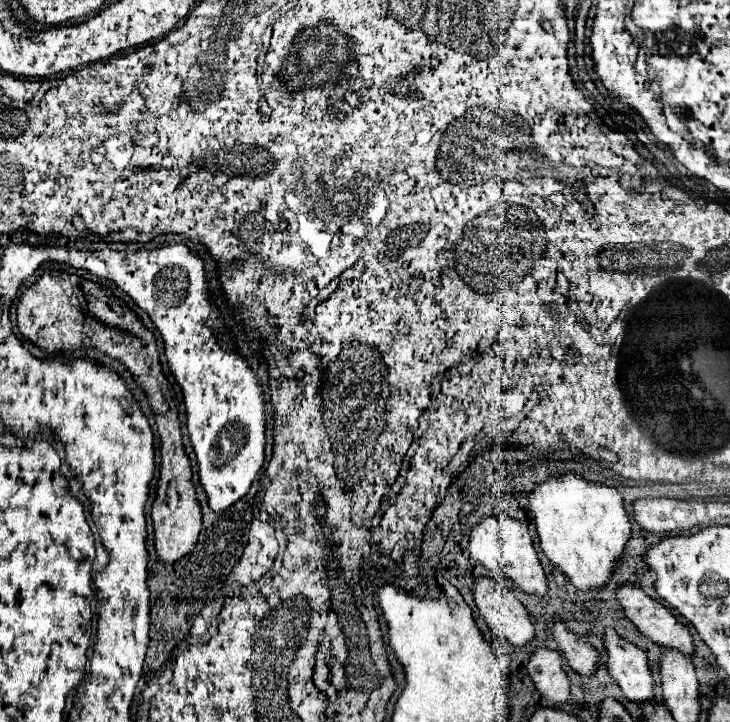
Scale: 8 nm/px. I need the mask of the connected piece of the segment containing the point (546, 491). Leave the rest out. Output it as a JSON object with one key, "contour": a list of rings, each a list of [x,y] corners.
{"contour":[[[574,472],[550,474],[528,492],[530,512],[536,522],[540,548],[570,582],[580,588],[602,588],[614,570],[614,562],[630,538],[630,518],[620,492],[612,486],[588,482]]]}

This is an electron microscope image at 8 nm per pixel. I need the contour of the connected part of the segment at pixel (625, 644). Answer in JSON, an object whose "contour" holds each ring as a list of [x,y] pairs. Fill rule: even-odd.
{"contour":[[[612,628],[604,632],[602,642],[608,656],[608,674],[618,682],[622,694],[632,702],[654,700],[654,682],[648,672],[646,654],[638,646],[620,638]]]}

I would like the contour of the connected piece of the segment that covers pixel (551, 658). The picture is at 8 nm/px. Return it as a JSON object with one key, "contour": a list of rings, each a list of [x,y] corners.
{"contour":[[[548,648],[534,650],[528,662],[528,676],[544,698],[556,704],[566,704],[570,700],[570,686],[562,668],[560,652]]]}

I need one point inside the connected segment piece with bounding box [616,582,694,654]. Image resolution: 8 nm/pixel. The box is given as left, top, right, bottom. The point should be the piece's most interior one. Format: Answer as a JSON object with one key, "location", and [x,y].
{"location":[654,620]}

